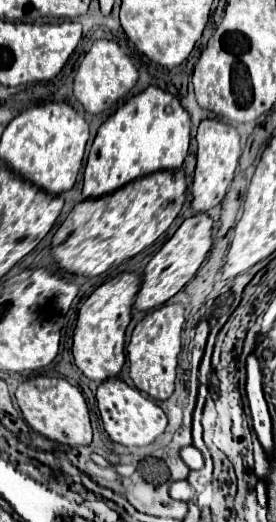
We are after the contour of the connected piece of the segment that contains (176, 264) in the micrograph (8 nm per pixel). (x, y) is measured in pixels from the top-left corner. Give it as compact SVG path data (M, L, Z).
M206 212L186 218L182 222L182 226L176 230L176 234L148 262L148 266L144 270L142 288L140 288L136 302L134 302L136 310L152 310L152 308L166 304L172 296L176 296L194 278L194 274L198 272L200 264L204 262L206 254L212 248L212 226L214 226L214 222Z

